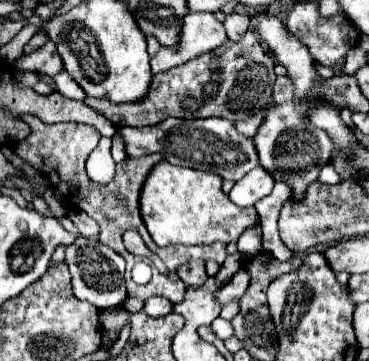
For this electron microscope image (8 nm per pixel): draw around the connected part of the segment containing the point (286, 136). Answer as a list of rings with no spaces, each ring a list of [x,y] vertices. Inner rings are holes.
[[[277,76],[273,88],[275,108],[263,120],[263,126],[255,134],[253,142],[259,150],[259,160],[263,168],[267,168],[275,180],[281,180],[293,188],[293,198],[299,200],[305,194],[305,188],[317,180],[319,168],[331,160],[335,154],[335,146],[321,130],[315,130],[305,122],[307,106],[293,106],[293,86],[287,76]]]

